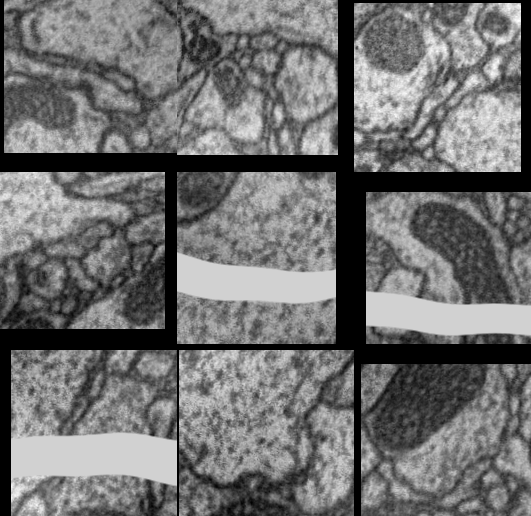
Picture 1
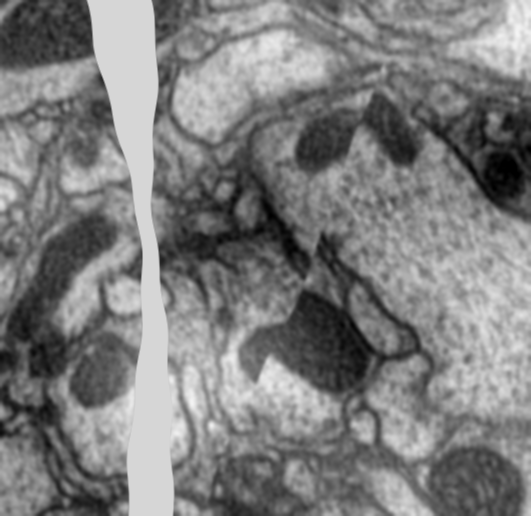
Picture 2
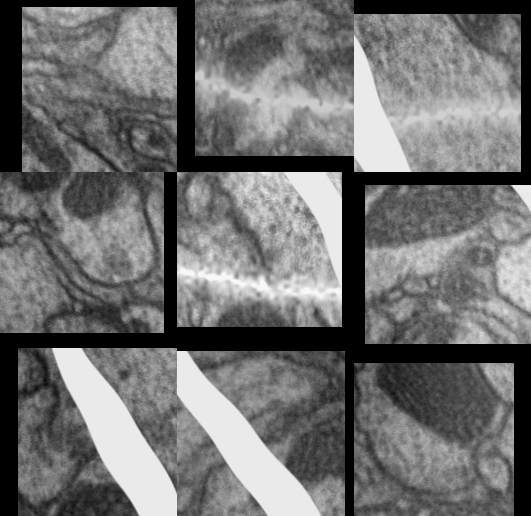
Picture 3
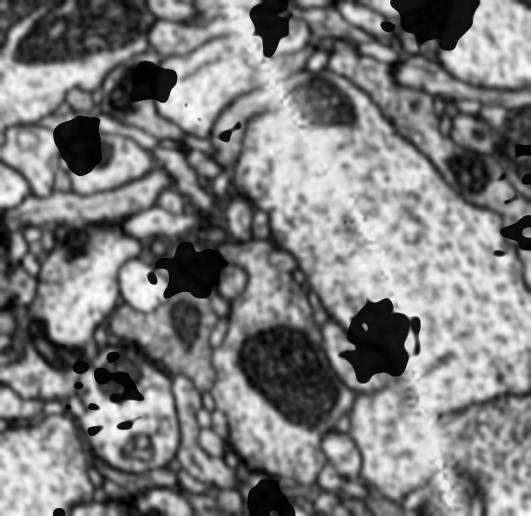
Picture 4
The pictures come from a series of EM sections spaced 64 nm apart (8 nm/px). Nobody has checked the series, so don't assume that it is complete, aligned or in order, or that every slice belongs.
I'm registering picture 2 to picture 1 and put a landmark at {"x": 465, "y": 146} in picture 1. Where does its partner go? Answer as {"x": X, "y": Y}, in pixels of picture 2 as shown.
{"x": 27, "y": 491}

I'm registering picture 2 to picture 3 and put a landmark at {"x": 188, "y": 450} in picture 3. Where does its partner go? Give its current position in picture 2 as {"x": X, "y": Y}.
{"x": 235, "y": 104}

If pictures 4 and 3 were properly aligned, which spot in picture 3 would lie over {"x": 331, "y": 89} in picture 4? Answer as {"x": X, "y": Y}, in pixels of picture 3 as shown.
{"x": 338, "y": 437}

